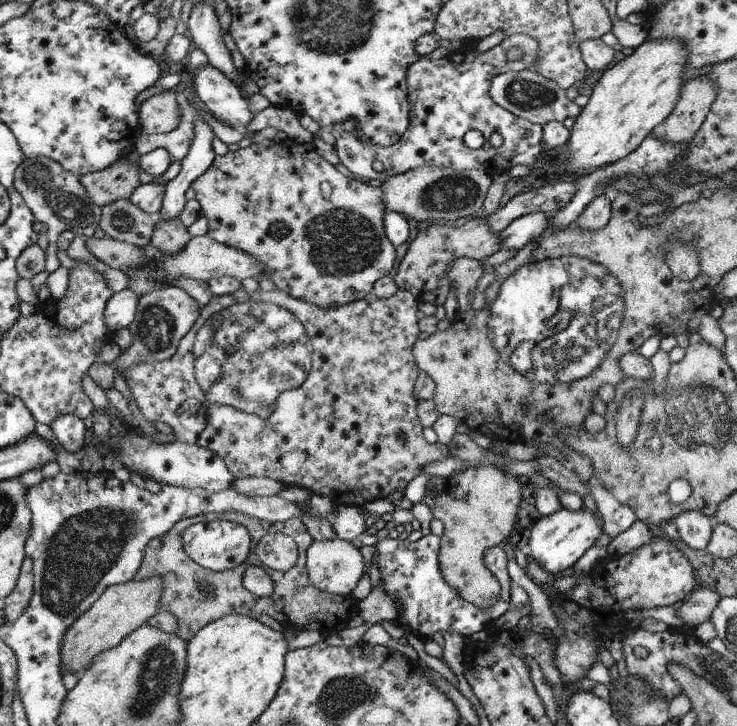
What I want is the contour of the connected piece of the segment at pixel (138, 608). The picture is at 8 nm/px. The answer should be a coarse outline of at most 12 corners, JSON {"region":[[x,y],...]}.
{"region":[[162,578],[109,586],[62,640],[80,675],[160,610]]}

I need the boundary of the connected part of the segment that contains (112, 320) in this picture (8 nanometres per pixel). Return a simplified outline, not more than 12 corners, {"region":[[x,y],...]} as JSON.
{"region":[[130,288],[116,292],[105,307],[111,335],[128,329],[138,296]]}

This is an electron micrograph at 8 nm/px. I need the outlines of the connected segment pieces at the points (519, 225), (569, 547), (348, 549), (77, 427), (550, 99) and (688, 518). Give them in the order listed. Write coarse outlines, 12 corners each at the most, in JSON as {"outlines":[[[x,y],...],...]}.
{"outlines":[[[526,214],[499,232],[499,250],[520,250],[542,236],[551,214]],[[587,507],[541,516],[526,546],[546,572],[573,568],[602,534]],[[344,539],[313,541],[310,582],[351,594],[365,573],[360,549]],[[76,414],[50,424],[60,446],[76,456],[88,442],[87,427]],[[534,70],[490,82],[498,106],[540,126],[578,118],[565,89]],[[685,510],[672,521],[682,541],[706,551],[715,525],[702,511]]]}

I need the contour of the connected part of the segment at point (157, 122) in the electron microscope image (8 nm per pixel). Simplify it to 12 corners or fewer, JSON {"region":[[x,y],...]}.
{"region":[[172,89],[140,106],[143,134],[164,134],[181,123]]}

